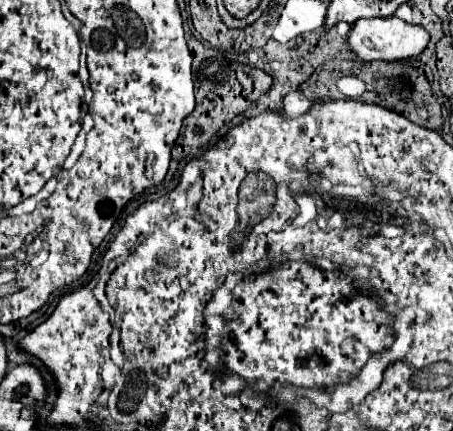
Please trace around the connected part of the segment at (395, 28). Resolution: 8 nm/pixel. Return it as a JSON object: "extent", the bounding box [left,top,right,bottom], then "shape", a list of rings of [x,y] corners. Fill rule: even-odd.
{"extent":[348,17,430,61],"shape":[[[386,17],[386,19],[358,19],[352,25],[352,31],[348,35],[350,49],[362,59],[362,61],[402,61],[410,57],[418,57],[430,41],[430,35],[420,25],[410,25],[398,17]]]}

